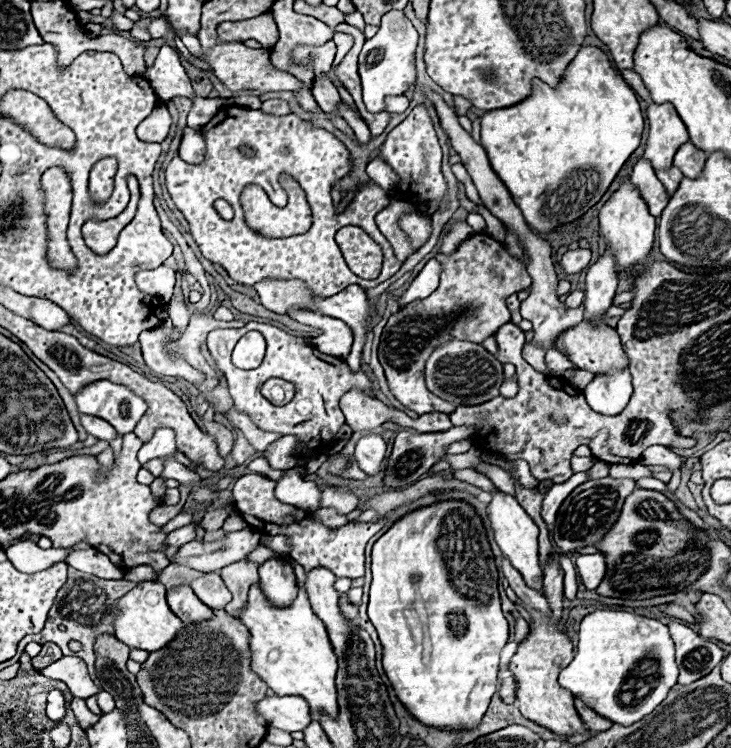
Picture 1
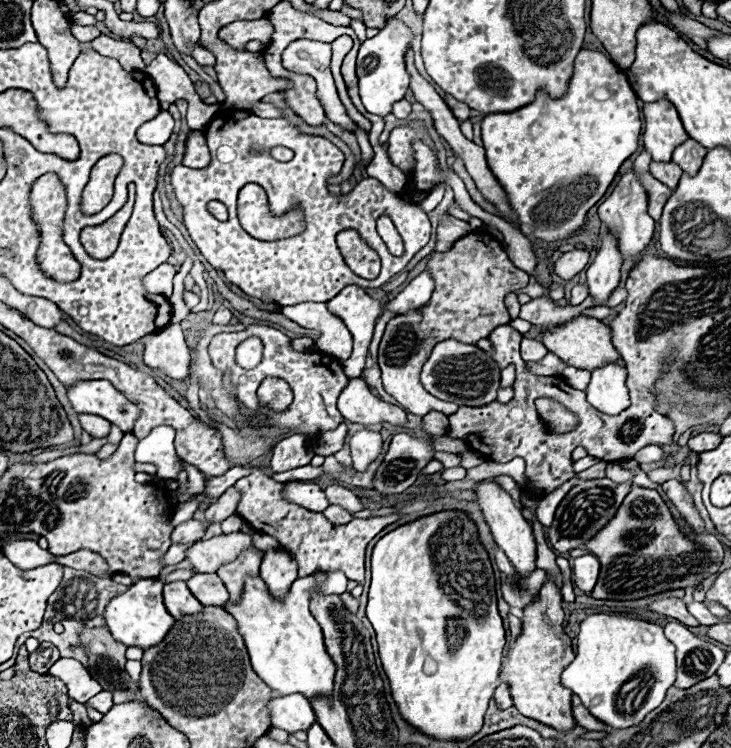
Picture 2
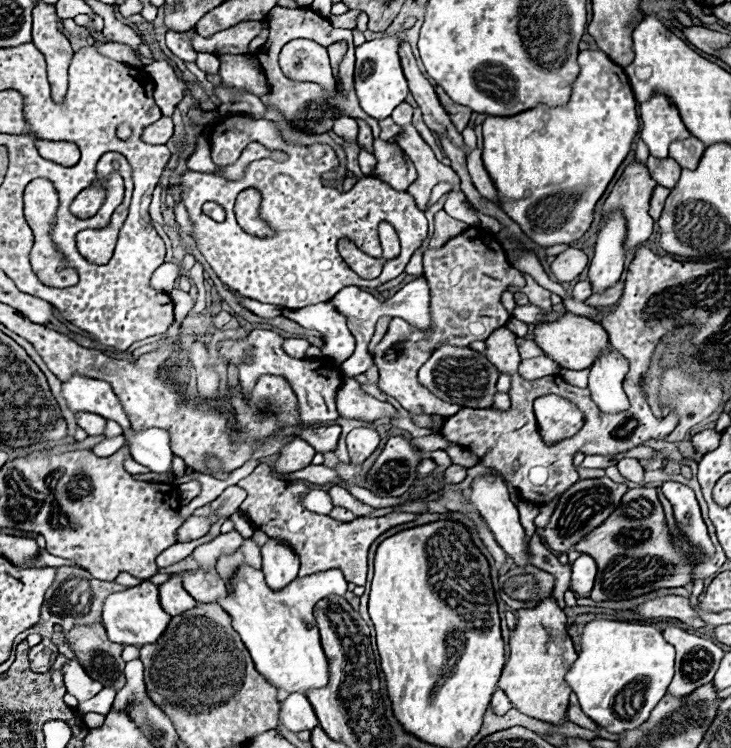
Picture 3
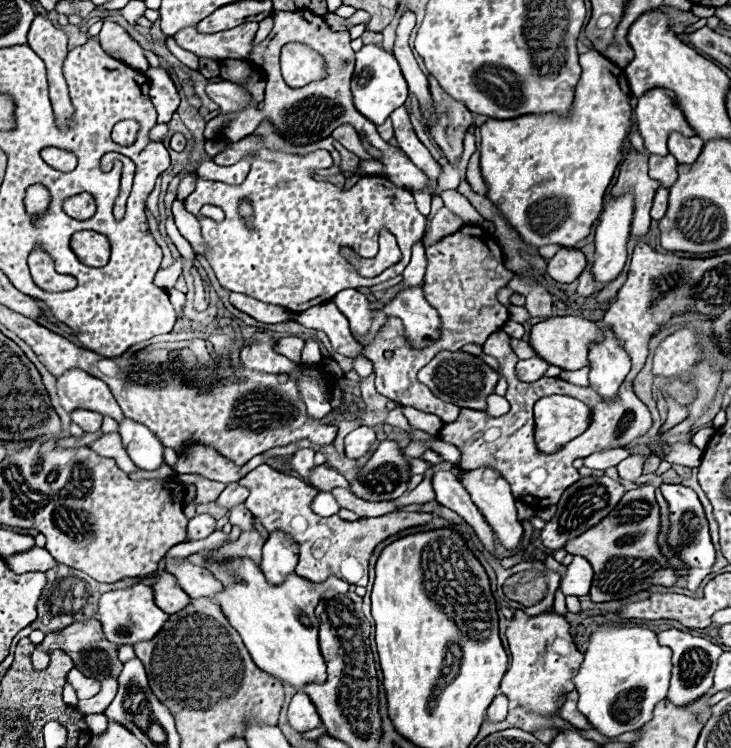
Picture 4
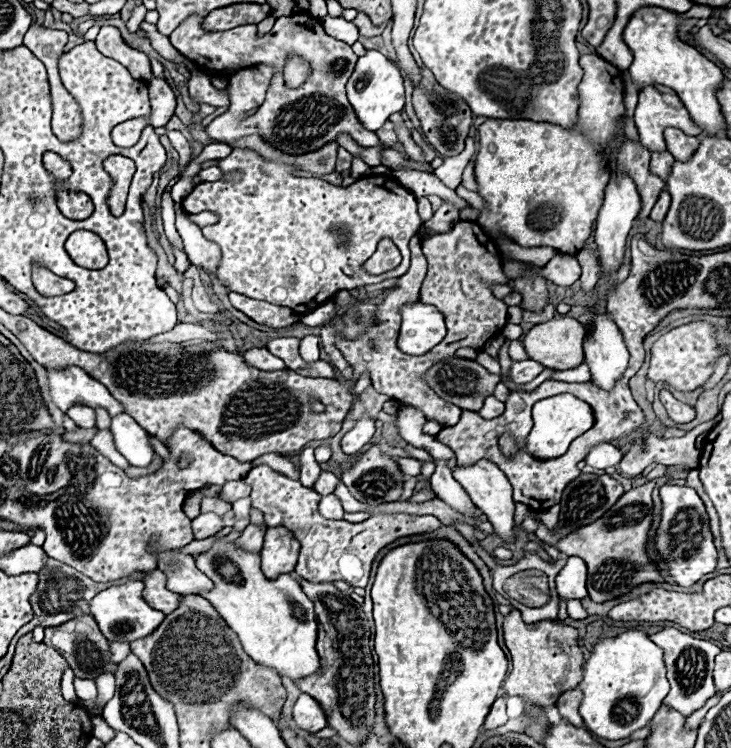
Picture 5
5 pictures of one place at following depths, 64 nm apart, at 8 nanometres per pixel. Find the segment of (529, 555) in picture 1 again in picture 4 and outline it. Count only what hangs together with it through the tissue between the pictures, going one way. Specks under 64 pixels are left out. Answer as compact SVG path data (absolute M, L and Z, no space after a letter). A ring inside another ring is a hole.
M494 468L468 470L462 474L462 484L470 492L472 502L478 506L478 510L482 512L486 522L494 528L494 534L500 540L500 544L506 550L516 550L522 540L524 530L522 530L522 524L518 522L518 516L516 516L516 506L514 506L514 496L510 492L510 484L502 478L502 474Z

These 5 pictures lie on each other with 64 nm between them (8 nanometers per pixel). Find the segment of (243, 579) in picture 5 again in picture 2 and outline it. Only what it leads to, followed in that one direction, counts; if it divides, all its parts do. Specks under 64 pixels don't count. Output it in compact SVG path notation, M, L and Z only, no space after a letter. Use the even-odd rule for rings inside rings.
M328 572L328 580L322 584L322 592L344 594L346 592L346 584L348 584L348 578L342 576L342 572ZM302 576L292 584L284 600L276 600L270 596L262 578L250 578L246 580L242 600L236 606L226 606L226 610L238 620L254 672L282 696L304 694L308 700L314 700L320 696L330 698L334 690L336 666L326 652L322 628L308 610L314 586L314 576Z

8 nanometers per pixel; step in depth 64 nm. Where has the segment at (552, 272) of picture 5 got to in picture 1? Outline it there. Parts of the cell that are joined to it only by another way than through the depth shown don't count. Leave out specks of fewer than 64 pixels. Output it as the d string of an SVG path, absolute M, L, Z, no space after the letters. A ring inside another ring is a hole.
M576 248L576 250L568 250L562 260L560 260L560 266L562 266L562 272L566 274L576 274L580 270L584 270L588 264L590 264L590 258L592 258L592 252L588 248Z

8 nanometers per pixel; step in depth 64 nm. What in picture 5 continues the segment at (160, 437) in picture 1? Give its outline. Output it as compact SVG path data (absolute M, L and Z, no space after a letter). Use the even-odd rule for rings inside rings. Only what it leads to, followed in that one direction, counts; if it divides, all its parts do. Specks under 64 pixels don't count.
M112 416L112 434L116 440L116 448L126 456L132 466L146 468L152 464L156 452L148 442L148 432L130 416Z

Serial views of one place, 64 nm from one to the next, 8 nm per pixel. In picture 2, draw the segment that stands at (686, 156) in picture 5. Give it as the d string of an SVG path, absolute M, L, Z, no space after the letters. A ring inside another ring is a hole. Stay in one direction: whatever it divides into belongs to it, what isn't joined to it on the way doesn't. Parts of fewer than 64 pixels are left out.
M686 140L684 144L680 144L674 154L672 154L672 162L678 164L686 174L694 176L700 166L702 166L702 160L706 156L706 148L694 144L694 140Z

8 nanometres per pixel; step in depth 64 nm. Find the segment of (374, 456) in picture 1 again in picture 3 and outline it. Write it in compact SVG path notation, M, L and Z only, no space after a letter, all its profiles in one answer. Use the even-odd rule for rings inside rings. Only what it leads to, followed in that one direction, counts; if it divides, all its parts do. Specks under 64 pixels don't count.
M354 428L346 436L346 444L348 444L348 452L350 452L352 464L360 466L380 446L380 436L372 428Z

